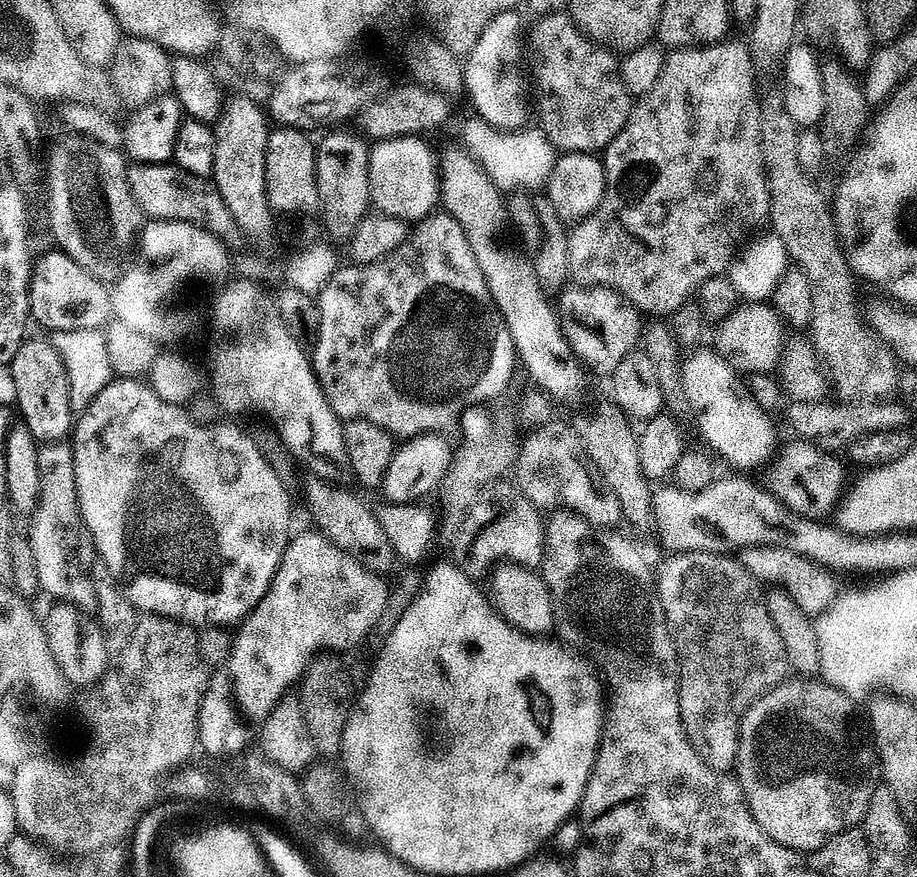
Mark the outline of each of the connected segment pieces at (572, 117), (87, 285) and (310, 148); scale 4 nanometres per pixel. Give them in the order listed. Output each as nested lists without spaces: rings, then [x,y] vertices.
[[[557,14],[535,21],[536,29],[530,32],[530,52],[532,48],[532,72],[534,77],[534,108],[540,111],[539,131],[548,137],[561,153],[586,152],[600,154],[618,138],[628,120],[632,117],[634,97],[624,84],[620,73],[620,60],[607,48],[588,39],[576,27],[571,15]]]
[[[53,250],[54,252],[48,252],[44,257],[37,259],[35,261],[34,267],[32,269],[32,314],[31,319],[36,320],[44,328],[49,328],[49,333],[55,334],[58,332],[69,332],[70,330],[94,330],[95,328],[103,329],[105,325],[113,319],[112,315],[112,294],[109,288],[109,285],[105,281],[100,280],[96,276],[90,275],[86,269],[83,269],[78,262],[71,260],[67,253],[61,250]]]
[[[277,127],[269,131],[268,149],[266,150],[266,190],[268,201],[273,213],[289,212],[292,218],[312,218],[321,211],[320,191],[316,177],[316,150],[317,145],[311,144],[309,133],[300,132],[296,128]]]

